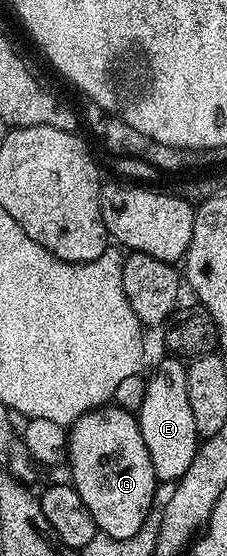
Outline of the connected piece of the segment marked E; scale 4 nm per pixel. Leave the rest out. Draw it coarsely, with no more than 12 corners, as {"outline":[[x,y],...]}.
{"outline":[[185,368],[146,381],[139,429],[160,481],[189,470]]}

